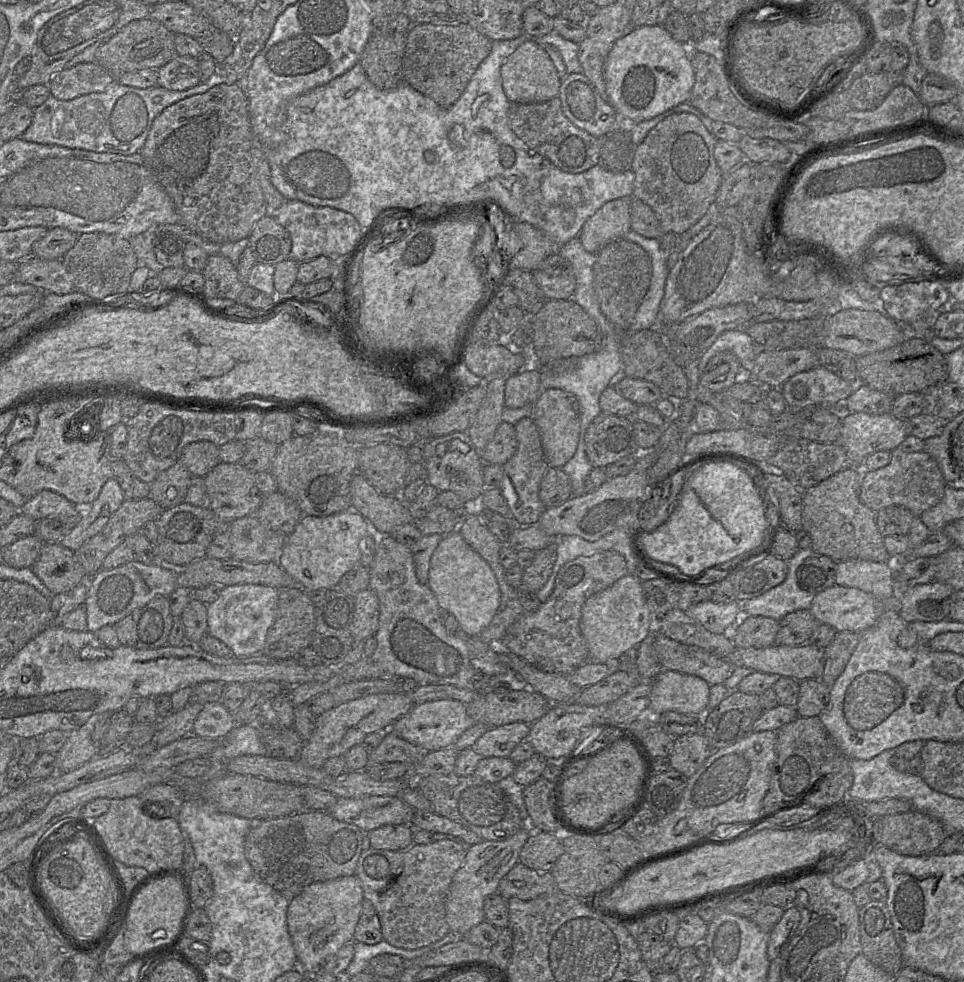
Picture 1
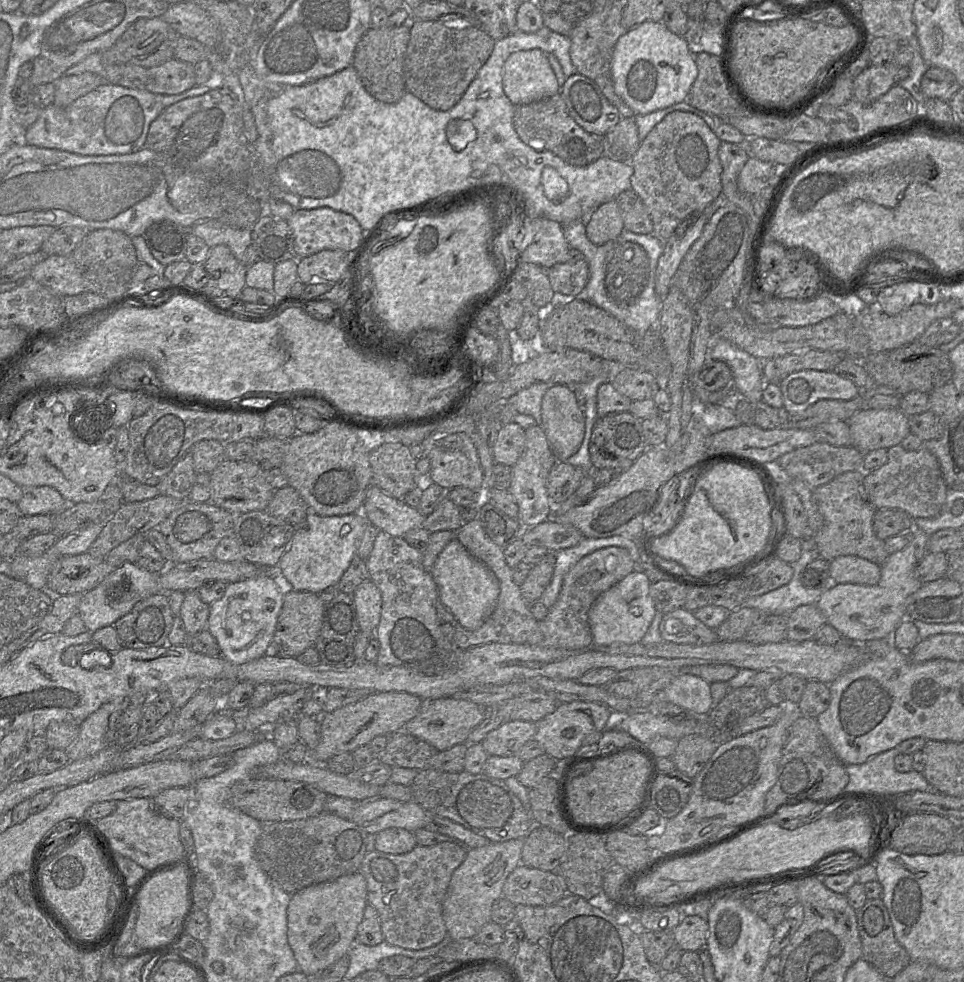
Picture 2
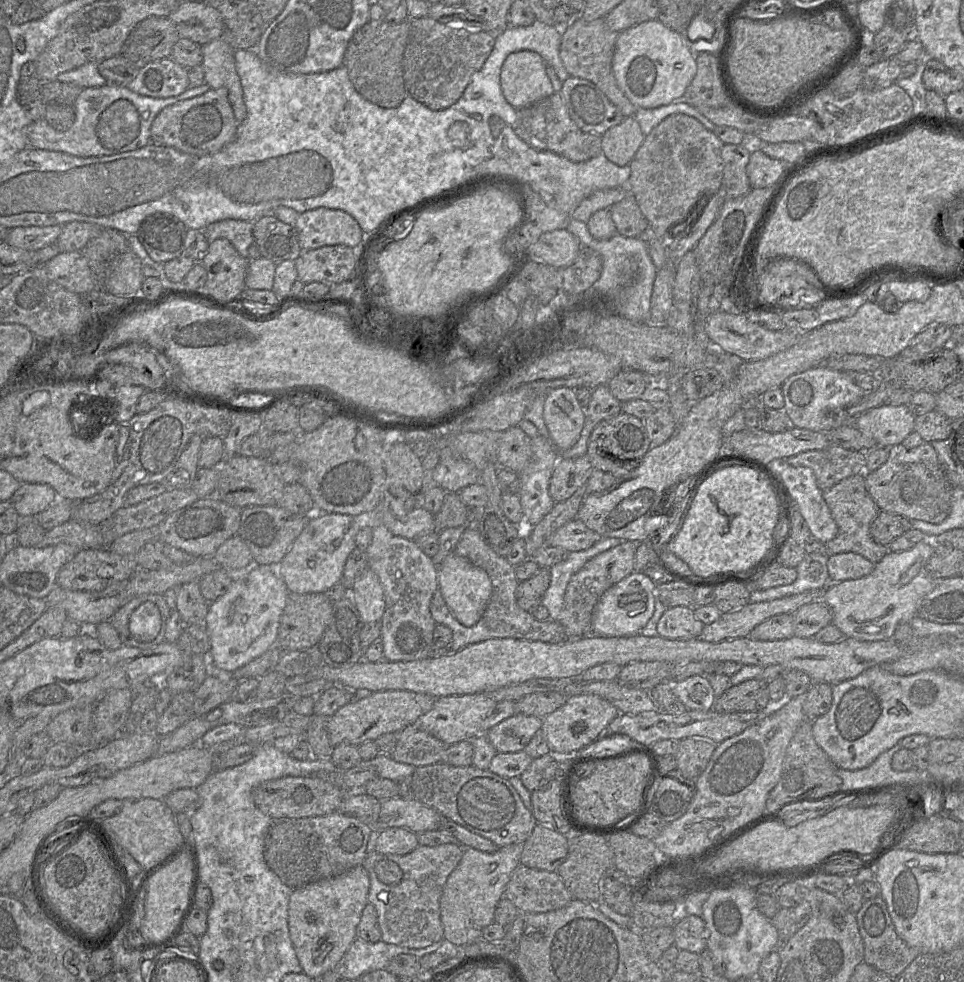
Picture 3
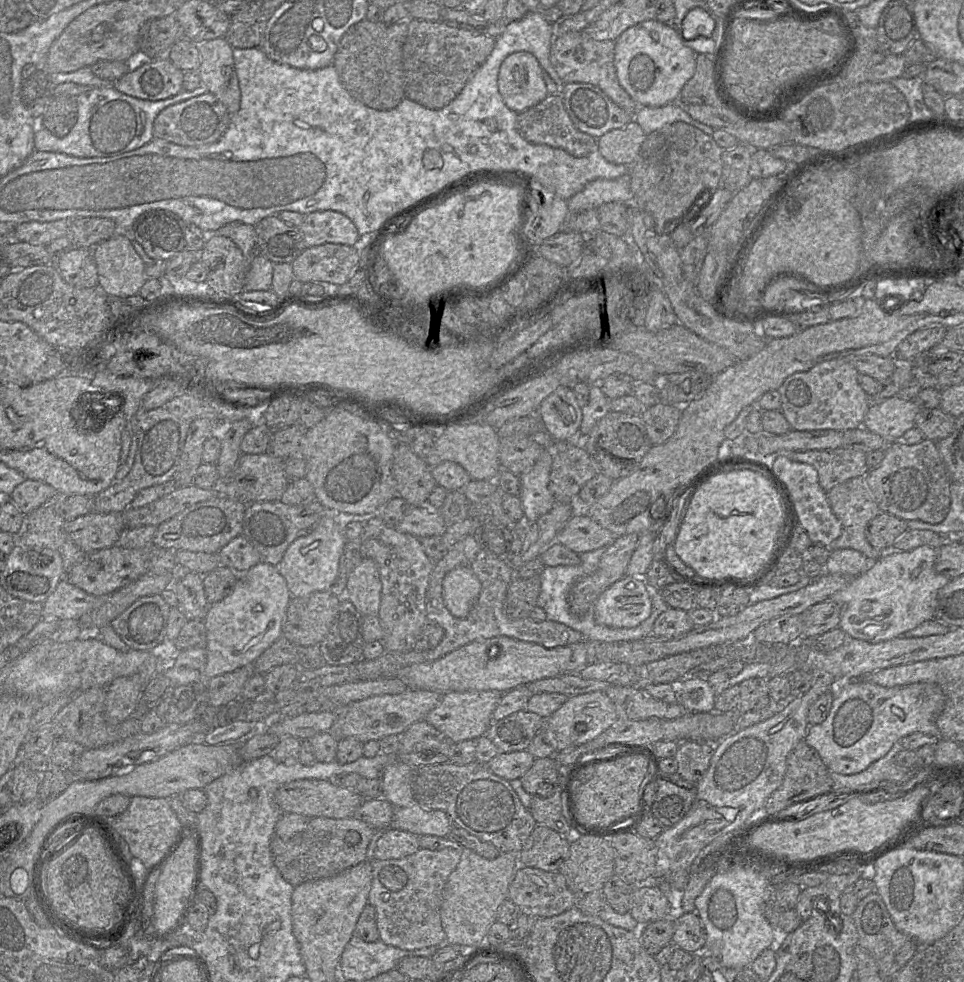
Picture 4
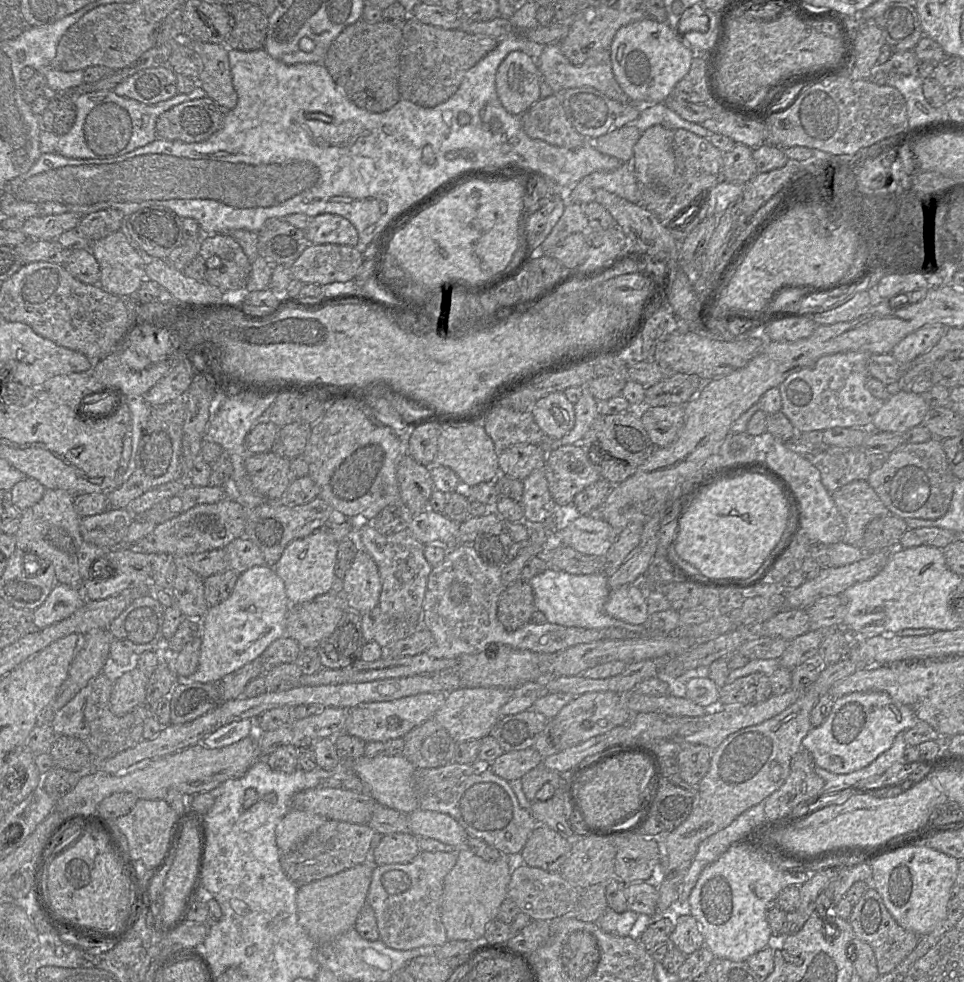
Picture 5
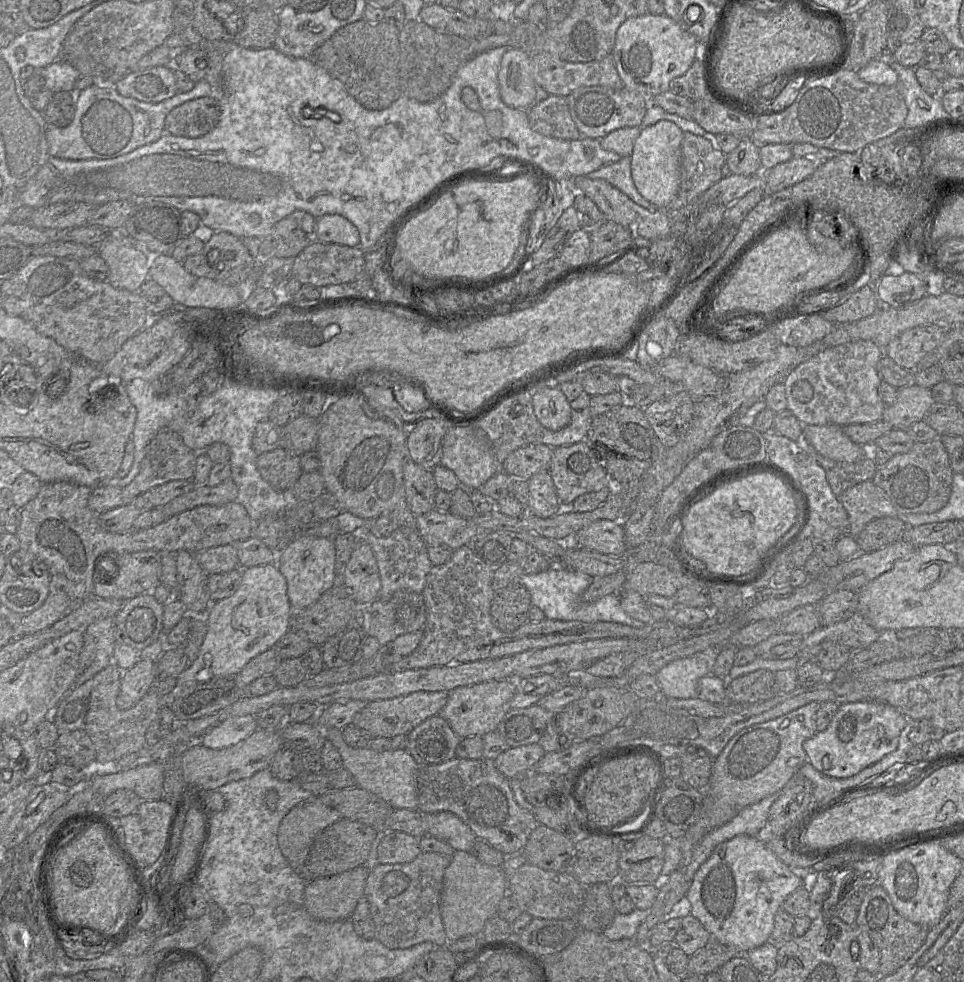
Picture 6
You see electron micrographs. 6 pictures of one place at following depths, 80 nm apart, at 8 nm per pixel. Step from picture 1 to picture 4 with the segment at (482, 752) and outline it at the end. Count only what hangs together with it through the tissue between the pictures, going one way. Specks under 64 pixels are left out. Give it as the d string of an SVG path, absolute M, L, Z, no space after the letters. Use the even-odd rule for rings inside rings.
M525 709L493 721L485 736L498 748L499 753L522 751L528 748L544 725L545 719Z

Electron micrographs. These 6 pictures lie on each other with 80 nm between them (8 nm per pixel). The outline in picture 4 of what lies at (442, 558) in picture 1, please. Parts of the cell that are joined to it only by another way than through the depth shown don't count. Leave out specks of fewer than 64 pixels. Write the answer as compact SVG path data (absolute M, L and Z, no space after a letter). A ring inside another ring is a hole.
M458 567L446 574L442 584L444 604L457 618L465 618L481 591L478 577L468 568Z

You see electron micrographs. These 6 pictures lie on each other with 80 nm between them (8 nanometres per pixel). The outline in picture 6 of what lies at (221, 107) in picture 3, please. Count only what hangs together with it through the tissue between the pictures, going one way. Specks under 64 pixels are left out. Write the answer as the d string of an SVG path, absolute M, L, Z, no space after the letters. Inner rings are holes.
M214 96L192 99L168 113L164 132L173 136L198 138L215 128L220 115L220 105Z

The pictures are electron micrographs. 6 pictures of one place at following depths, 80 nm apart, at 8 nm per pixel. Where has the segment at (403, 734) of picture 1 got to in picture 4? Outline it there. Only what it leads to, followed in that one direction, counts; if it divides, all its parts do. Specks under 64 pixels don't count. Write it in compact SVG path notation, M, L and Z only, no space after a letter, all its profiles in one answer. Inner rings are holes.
M463 691L444 693L438 707L430 711L425 721L445 734L453 743L464 740L476 740L485 735L492 724L492 713L503 693L496 691Z

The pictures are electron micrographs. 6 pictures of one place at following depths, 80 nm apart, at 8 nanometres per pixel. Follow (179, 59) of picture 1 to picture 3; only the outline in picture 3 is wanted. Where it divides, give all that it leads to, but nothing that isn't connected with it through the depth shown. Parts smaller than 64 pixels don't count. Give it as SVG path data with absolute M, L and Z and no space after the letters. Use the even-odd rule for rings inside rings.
M171 58L140 64L136 77L127 85L132 92L152 98L178 96L188 90L188 69Z

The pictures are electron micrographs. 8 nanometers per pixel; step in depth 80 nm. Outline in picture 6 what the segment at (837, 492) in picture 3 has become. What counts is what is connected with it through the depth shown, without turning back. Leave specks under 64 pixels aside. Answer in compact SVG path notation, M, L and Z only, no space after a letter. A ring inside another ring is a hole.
M866 480L848 488L839 496L839 500L849 517L849 534L855 538L874 519L899 517L886 493L872 480Z

